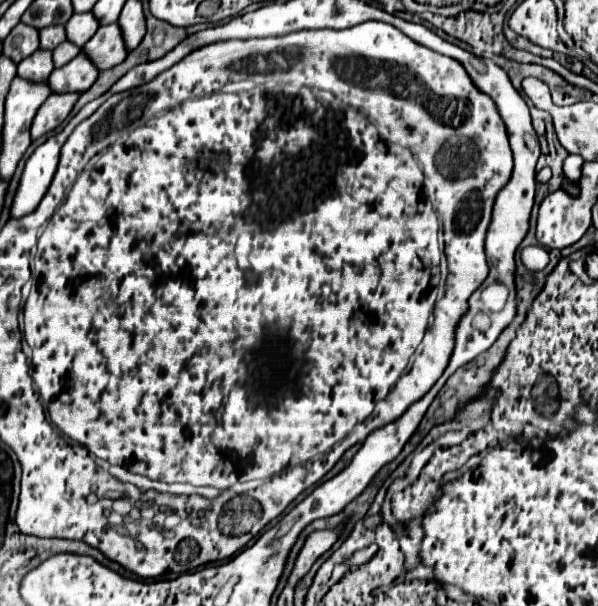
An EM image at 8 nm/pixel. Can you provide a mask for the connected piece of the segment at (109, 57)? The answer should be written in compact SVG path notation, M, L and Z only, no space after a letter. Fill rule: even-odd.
M118 23L100 27L92 35L92 39L82 47L82 51L88 55L92 65L96 65L96 69L100 69L100 71L122 63L128 55L124 51L124 41L122 41Z

